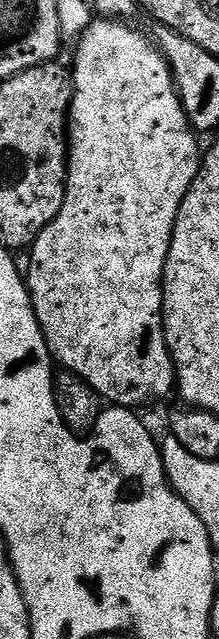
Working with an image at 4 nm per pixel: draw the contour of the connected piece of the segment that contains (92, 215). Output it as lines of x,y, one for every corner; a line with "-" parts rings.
97,18
77,41
75,45
77,57
74,58
73,64
71,63
74,93
73,102
69,105
71,123
67,129
69,145
67,195
57,217
43,229
39,238
31,246
33,265
27,281
29,297
39,326
43,330
43,338
49,347
50,356
64,371
72,372
78,379
88,383
102,401
130,410
141,410
144,404
153,404
165,396
164,390
157,388
157,348
153,345
153,332
161,334
165,330
161,313
163,306
161,279
165,273
165,263
171,246
173,227
179,214
179,206
187,190
195,182
203,159
202,149
197,149
198,133
193,131
193,125
190,124
183,110
177,86
173,82
173,71
169,69
169,64
165,61
160,47
150,37
149,40
143,33
136,32
124,19

